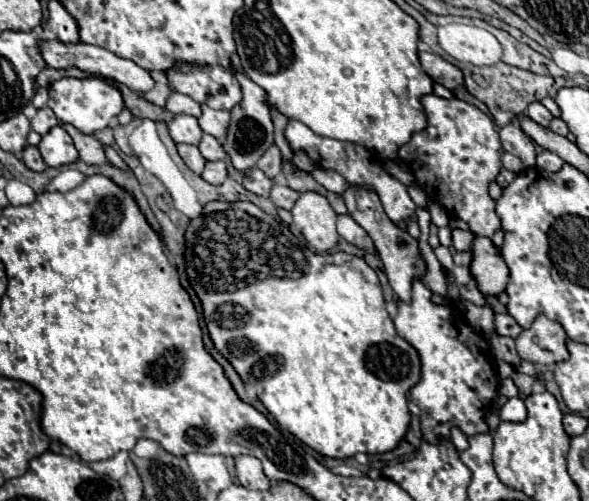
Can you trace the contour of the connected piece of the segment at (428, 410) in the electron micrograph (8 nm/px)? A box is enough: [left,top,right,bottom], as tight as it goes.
[394,281,498,443]

